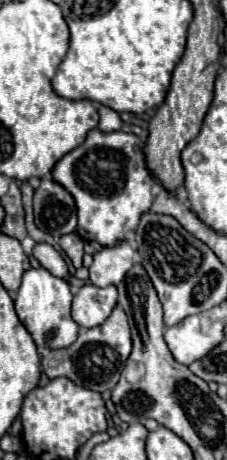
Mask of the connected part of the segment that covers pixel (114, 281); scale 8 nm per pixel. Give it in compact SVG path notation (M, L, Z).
M126 241L116 247L104 247L94 255L94 263L90 267L90 283L98 287L118 285L134 263L136 253Z

